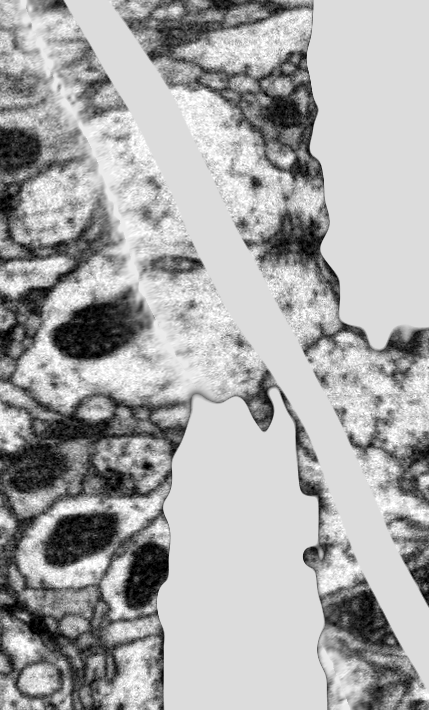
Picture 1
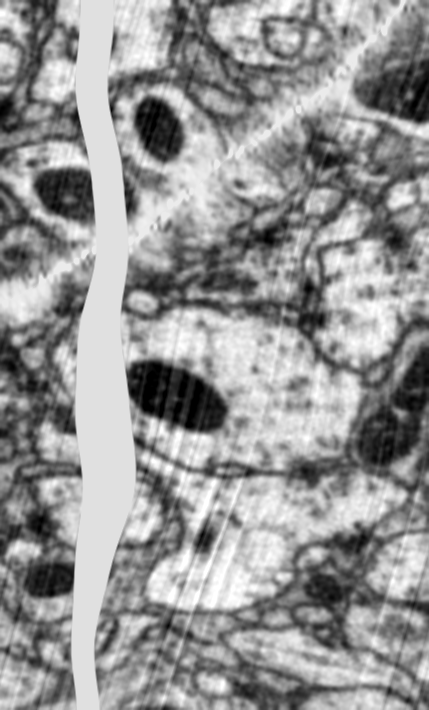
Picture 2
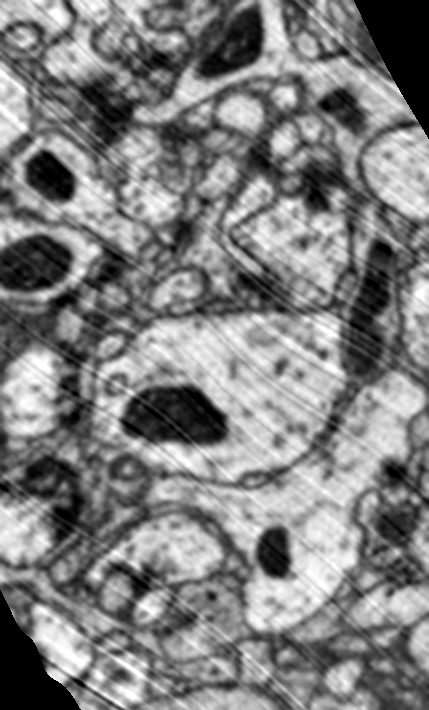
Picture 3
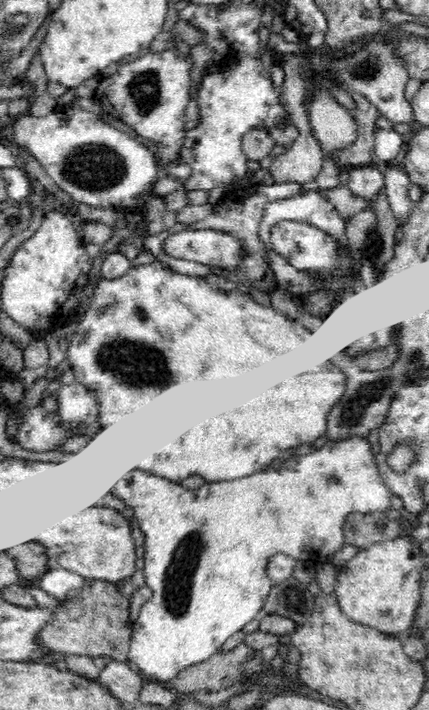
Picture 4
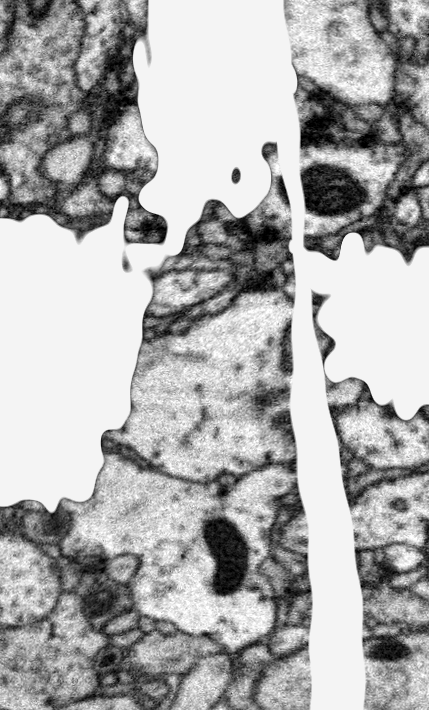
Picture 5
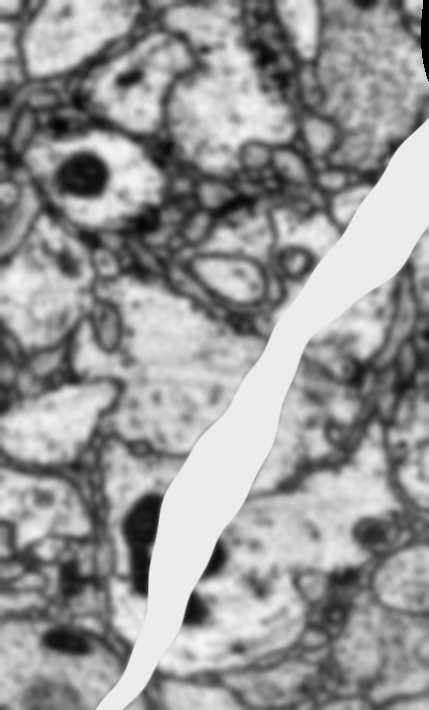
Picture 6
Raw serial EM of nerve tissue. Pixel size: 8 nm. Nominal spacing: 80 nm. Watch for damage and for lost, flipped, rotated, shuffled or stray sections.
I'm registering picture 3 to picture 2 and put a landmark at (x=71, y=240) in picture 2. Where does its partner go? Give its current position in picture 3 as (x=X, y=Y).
(x=41, y=303)

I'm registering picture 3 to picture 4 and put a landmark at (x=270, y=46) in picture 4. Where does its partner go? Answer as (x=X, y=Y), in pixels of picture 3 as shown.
(x=142, y=92)

